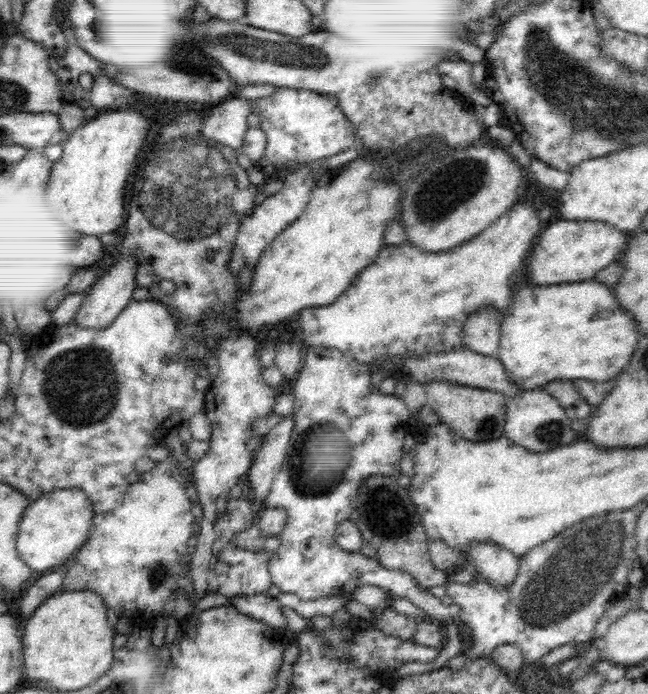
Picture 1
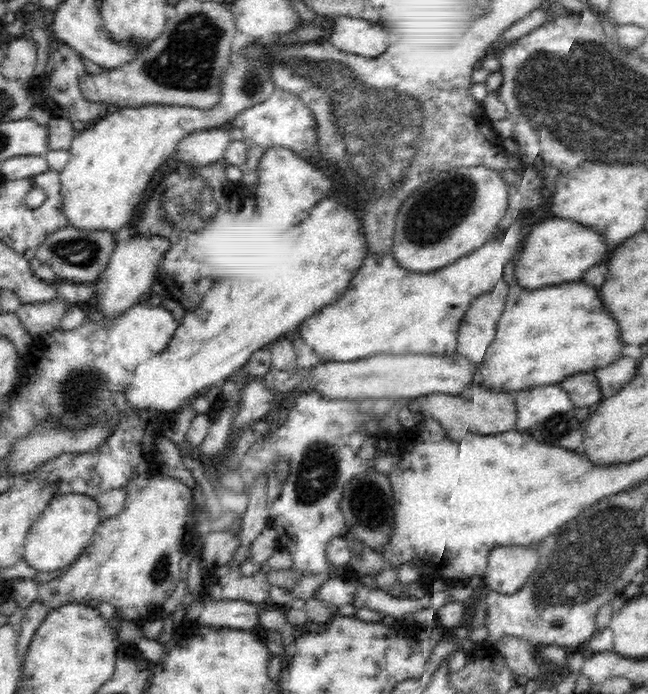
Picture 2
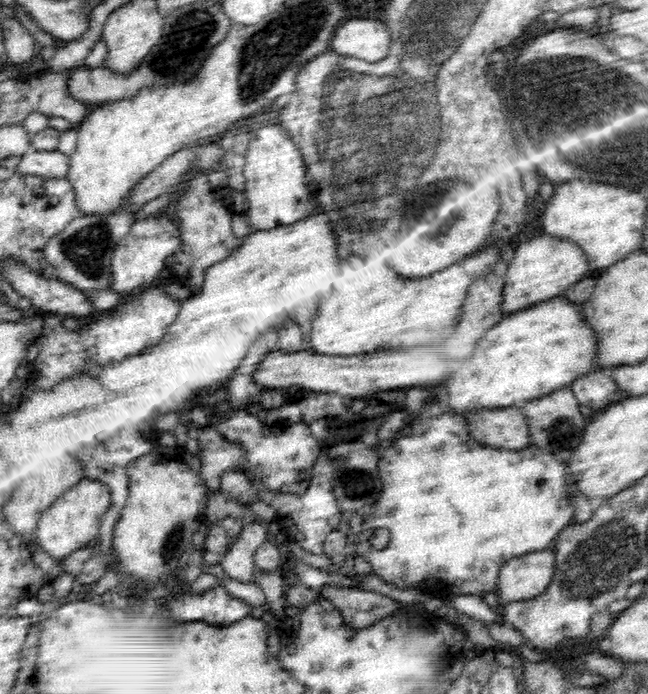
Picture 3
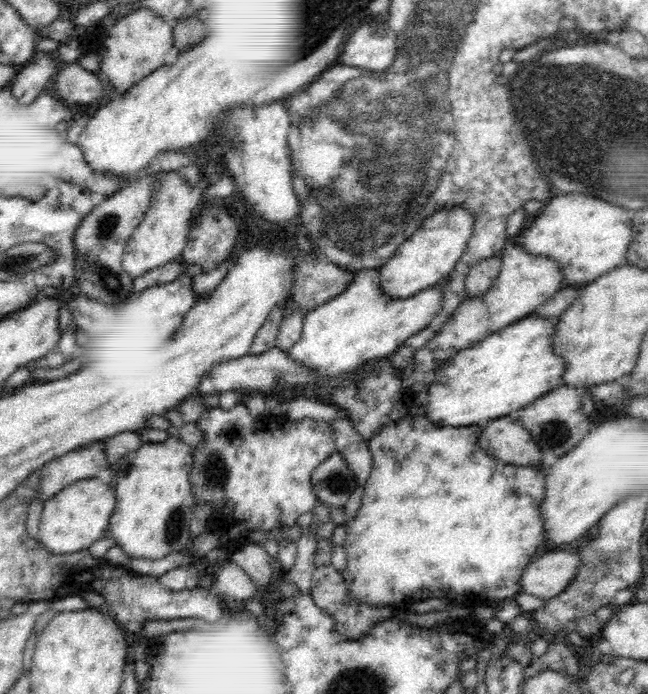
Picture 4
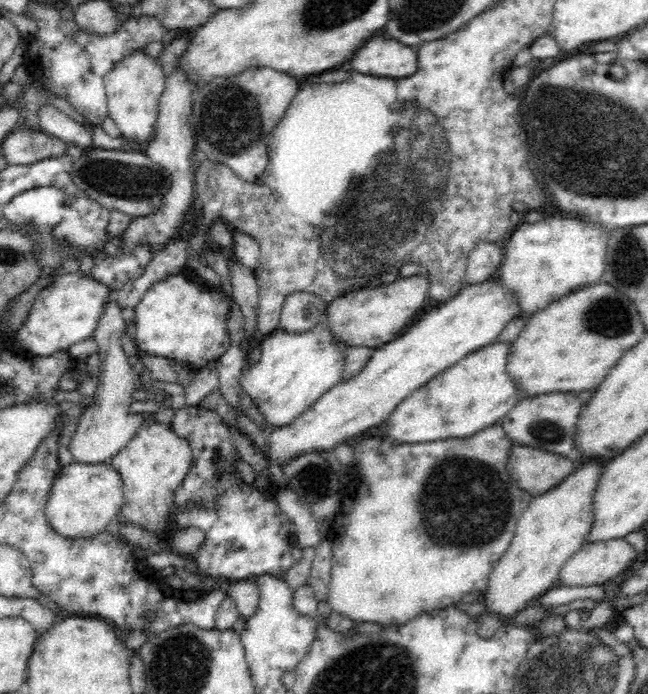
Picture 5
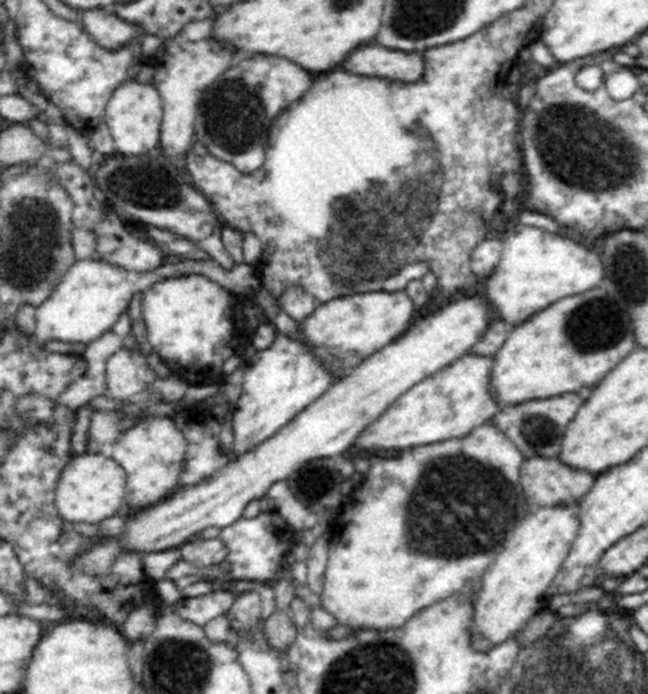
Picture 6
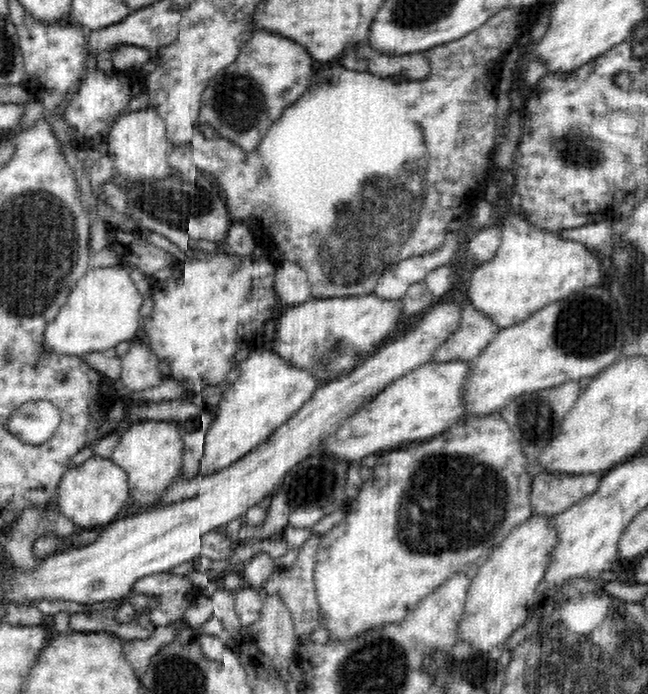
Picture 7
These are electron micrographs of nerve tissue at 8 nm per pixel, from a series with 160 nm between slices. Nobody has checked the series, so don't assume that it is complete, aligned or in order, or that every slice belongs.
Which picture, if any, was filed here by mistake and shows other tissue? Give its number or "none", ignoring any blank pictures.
none

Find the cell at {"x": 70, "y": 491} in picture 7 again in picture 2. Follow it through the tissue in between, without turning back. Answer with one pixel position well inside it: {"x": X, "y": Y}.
{"x": 61, "y": 534}

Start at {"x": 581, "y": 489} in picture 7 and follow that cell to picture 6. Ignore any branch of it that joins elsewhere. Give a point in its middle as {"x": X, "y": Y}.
{"x": 544, "y": 480}

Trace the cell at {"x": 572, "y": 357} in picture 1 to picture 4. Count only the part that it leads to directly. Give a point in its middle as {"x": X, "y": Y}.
{"x": 507, "y": 371}

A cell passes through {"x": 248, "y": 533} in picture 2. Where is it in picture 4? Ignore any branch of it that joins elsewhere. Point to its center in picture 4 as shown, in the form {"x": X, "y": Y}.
{"x": 233, "y": 582}

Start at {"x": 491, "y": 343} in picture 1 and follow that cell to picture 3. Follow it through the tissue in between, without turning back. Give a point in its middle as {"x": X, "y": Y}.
{"x": 483, "y": 311}

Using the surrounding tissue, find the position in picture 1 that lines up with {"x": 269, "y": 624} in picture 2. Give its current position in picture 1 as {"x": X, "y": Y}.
{"x": 271, "y": 616}

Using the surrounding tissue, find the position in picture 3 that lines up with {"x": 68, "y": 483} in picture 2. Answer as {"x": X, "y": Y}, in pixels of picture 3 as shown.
{"x": 73, "y": 472}

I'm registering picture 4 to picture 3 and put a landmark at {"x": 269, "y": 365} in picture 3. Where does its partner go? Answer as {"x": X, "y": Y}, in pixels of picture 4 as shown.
{"x": 265, "y": 367}

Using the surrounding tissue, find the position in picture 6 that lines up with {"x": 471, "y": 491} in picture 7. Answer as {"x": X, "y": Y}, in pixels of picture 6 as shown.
{"x": 472, "y": 500}

